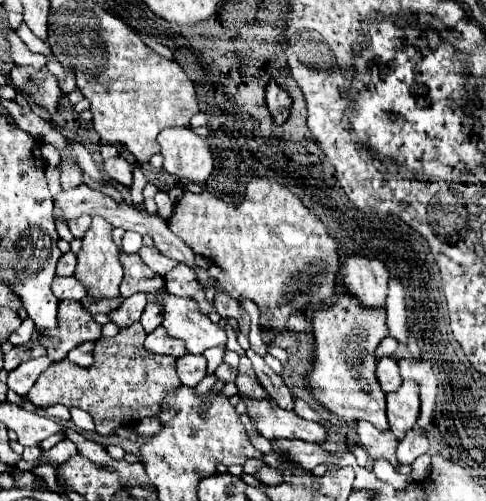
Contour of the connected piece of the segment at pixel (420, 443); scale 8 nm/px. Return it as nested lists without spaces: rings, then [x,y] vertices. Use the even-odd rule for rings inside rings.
[[[411,429],[403,441],[399,441],[399,447],[397,447],[397,459],[407,465],[407,463],[413,463],[419,455],[427,453],[429,451],[429,439],[427,439],[427,433],[421,431],[421,429]]]

